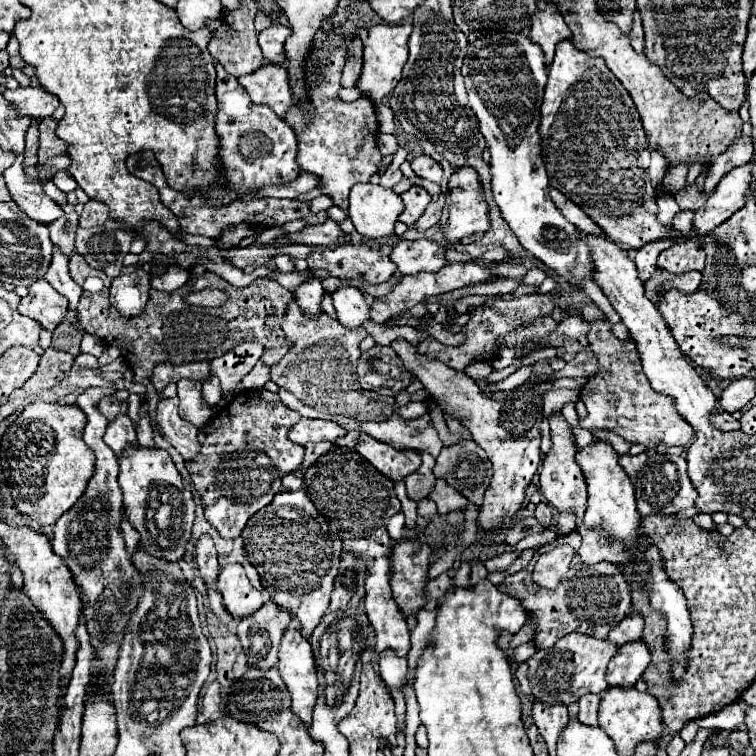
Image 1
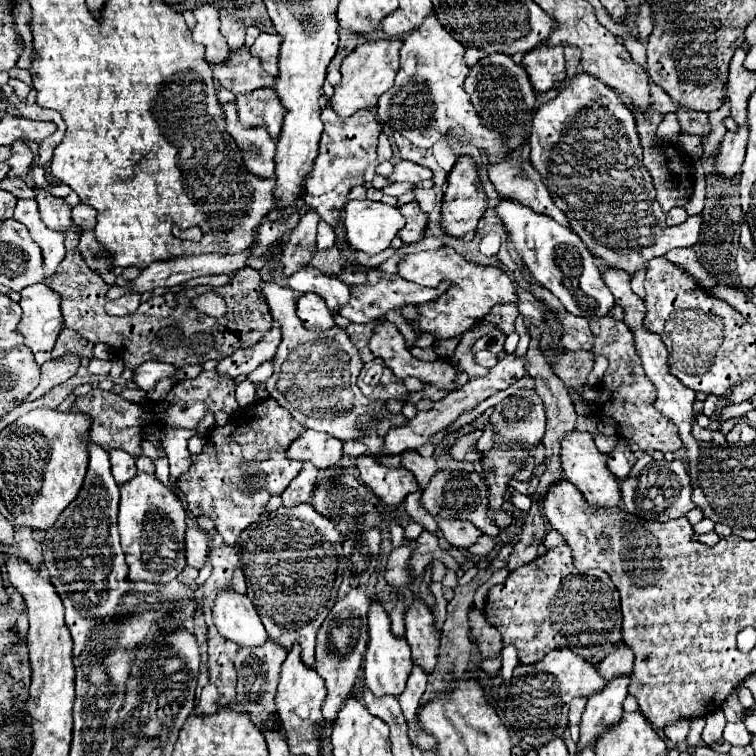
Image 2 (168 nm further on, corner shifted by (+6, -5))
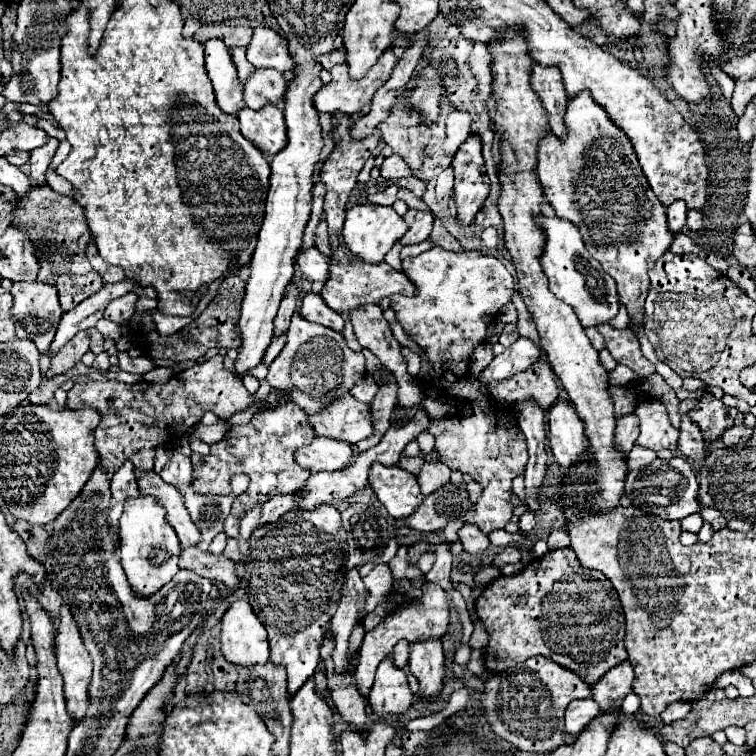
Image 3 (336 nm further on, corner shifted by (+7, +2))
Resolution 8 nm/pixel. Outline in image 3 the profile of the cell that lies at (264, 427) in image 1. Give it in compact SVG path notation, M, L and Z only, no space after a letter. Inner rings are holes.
M280 395L278 405L260 409L254 413L248 425L234 425L226 431L224 439L210 445L208 455L198 455L192 453L192 465L194 465L194 479L192 479L192 489L194 493L200 495L230 495L230 479L236 473L246 473L250 477L250 487L242 495L234 497L232 503L232 513L224 521L224 533L228 537L238 537L238 527L240 519L250 511L256 503L264 503L270 497L278 493L294 493L304 485L304 481L310 477L308 469L300 469L294 461L294 451L296 447L308 445L316 433L312 433L312 427L308 425L306 413L292 405L290 399Z

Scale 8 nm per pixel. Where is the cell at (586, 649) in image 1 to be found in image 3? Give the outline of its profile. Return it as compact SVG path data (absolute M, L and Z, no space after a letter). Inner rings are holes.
M532 657L486 681L482 709L496 735L528 753L550 753L564 745L564 711L570 701L592 697L592 687L548 657Z

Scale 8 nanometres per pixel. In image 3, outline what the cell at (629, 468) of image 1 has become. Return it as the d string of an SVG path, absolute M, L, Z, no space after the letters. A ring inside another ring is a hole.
M630 413L630 415L624 415L618 425L616 425L616 433L614 433L614 443L616 443L616 449L620 453L630 453L634 441L638 437L638 421L636 417Z

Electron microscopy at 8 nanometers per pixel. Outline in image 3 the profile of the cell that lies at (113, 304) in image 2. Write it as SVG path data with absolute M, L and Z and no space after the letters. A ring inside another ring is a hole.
M126 293L124 297L118 297L118 299L108 303L104 317L108 321L114 321L114 323L124 323L124 321L128 321L132 317L136 301L138 301L136 293Z

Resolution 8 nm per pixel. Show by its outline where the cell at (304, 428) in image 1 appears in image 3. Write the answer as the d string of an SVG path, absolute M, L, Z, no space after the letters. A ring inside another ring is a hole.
M314 437L310 445L296 449L296 463L310 471L336 471L350 465L352 447L346 441Z

